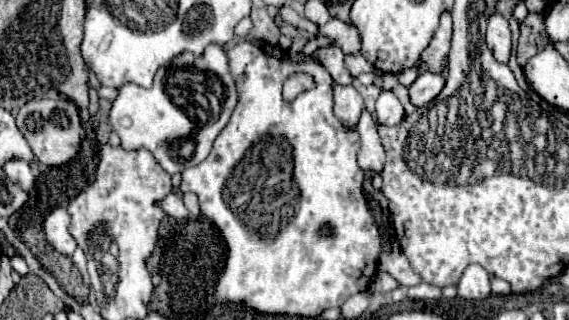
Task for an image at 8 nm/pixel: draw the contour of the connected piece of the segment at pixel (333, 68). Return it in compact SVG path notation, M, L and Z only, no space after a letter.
M337 46L325 48L321 52L321 64L329 70L329 74L333 76L335 84L349 84L349 72L345 70L345 62L343 62L343 52Z

